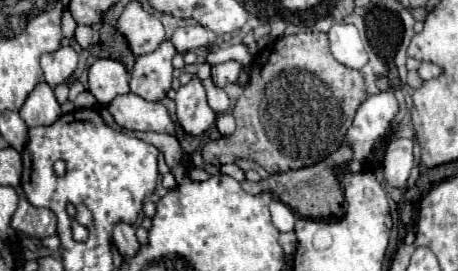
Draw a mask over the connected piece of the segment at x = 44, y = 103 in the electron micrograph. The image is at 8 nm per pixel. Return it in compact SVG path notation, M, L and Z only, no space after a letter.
M45 82L37 84L27 96L19 114L29 128L53 124L61 116L61 106L53 94L53 88L49 88L49 84Z

